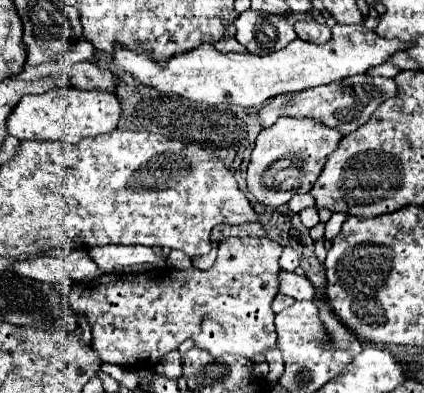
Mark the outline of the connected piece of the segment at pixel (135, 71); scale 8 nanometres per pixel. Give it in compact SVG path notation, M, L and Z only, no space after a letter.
M338 23L331 31L332 39L324 45L314 45L296 39L282 51L264 57L254 57L250 53L218 53L212 45L200 45L194 51L172 57L164 69L146 53L134 53L116 47L112 55L100 53L100 65L114 63L120 69L128 69L142 85L154 87L164 93L176 93L196 103L238 103L242 107L258 107L276 95L296 93L312 89L316 85L328 85L352 75L364 75L372 67L386 63L392 55L408 49L408 45L404 45L402 41L384 39L374 29L368 29L364 25Z

